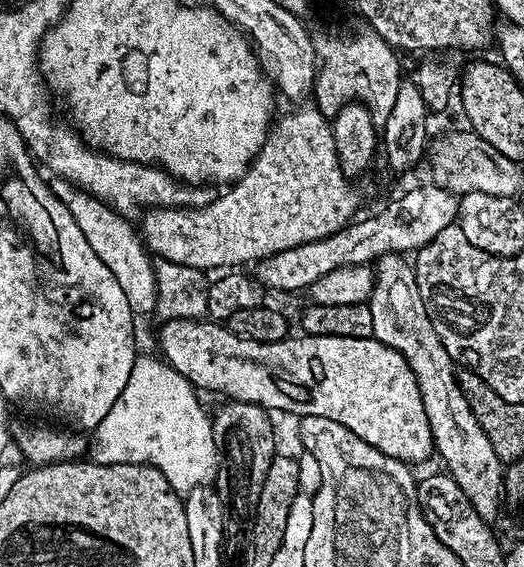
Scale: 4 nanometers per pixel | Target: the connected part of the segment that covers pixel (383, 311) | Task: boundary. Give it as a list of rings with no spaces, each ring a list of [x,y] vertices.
[[[382,254],[373,262],[373,277],[375,286],[369,299],[373,312],[373,337],[390,350],[396,350],[409,364],[413,376],[419,381],[434,449],[447,461],[446,469],[461,492],[465,492],[469,504],[473,504],[477,516],[489,524],[494,523],[501,509],[505,466],[499,461],[497,452],[493,452],[489,436],[467,403],[467,395],[459,386],[456,371],[451,371],[453,359],[429,320],[421,292],[415,283],[415,267],[404,255]]]

